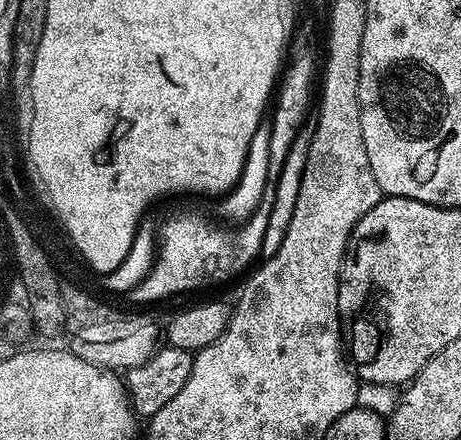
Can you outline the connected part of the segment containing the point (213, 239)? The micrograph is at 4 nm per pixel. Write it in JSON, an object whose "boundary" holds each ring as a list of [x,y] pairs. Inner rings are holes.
{"boundary":[[[267,185],[261,194],[261,200],[256,210],[247,220],[241,224],[223,227],[201,215],[193,213],[175,213],[167,218],[155,231],[155,241],[158,247],[152,269],[139,283],[127,293],[127,299],[133,303],[153,303],[173,295],[181,295],[199,289],[205,289],[211,285],[217,285],[241,272],[243,272],[255,258],[260,256],[263,237],[269,223],[269,215],[274,203],[275,188]]]}

